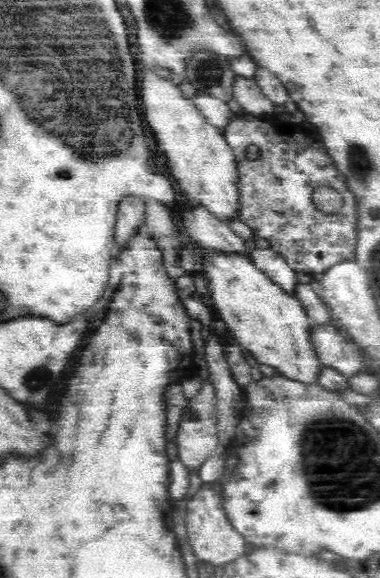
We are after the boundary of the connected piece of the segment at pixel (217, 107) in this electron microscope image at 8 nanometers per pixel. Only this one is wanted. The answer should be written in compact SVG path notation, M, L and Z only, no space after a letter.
M196 95L193 104L200 117L204 118L204 122L210 127L216 127L220 131L220 136L224 137L225 129L234 118L249 118L252 116L236 101L228 104L210 95Z

